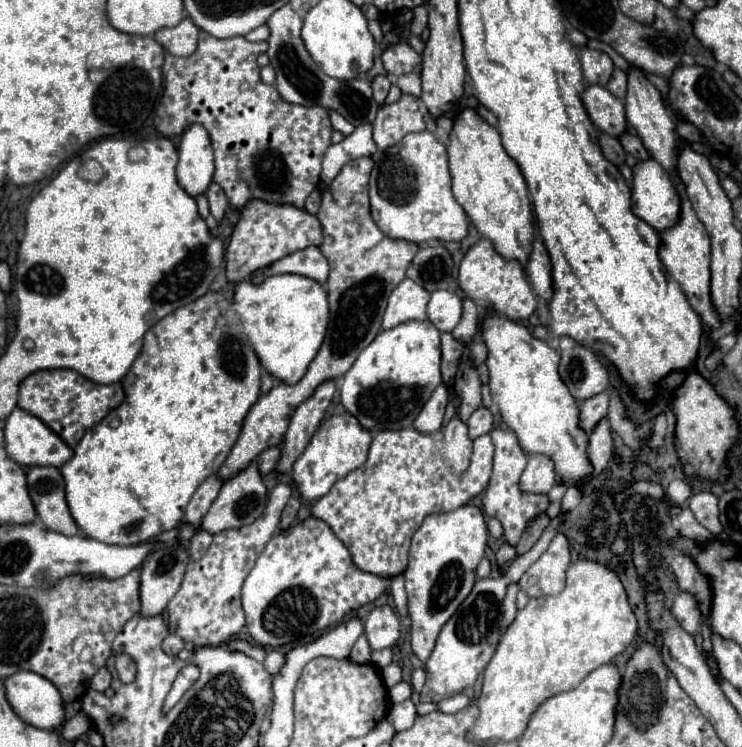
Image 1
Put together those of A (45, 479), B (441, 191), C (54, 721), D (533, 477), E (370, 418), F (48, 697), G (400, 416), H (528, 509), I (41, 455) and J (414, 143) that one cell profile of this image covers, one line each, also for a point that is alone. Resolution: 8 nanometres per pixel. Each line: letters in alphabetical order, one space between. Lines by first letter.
A
B J
C F
D
E G
H
I

